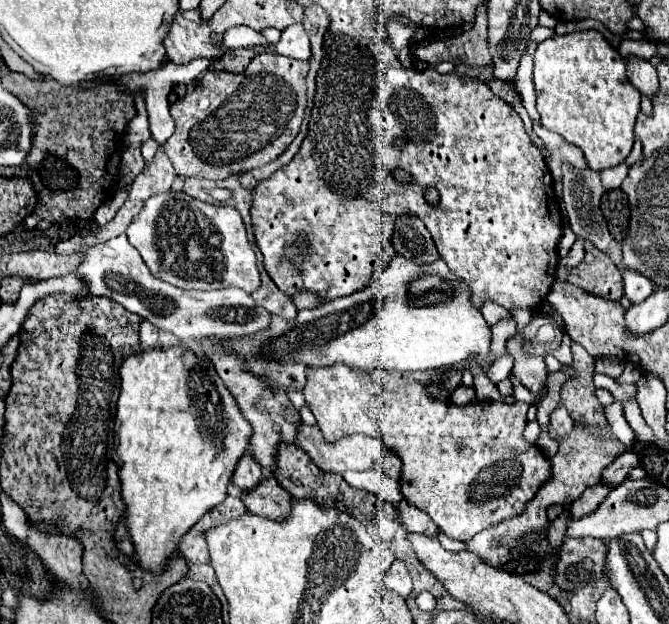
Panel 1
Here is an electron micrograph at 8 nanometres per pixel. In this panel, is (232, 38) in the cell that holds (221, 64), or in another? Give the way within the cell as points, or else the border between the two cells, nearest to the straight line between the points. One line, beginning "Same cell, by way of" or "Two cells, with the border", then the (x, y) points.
Two cells, with the border (228, 50), (237, 48), (248, 48), (253, 46), (263, 46), (263, 48), (268, 49)

